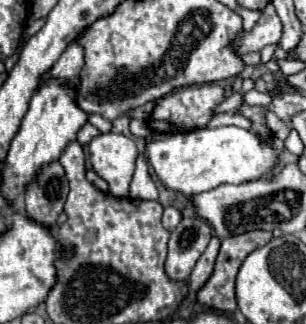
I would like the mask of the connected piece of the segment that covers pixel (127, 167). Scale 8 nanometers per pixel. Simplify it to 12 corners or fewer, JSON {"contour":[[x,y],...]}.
{"contour":[[102,133],[88,145],[110,195],[128,197],[134,139]]}

